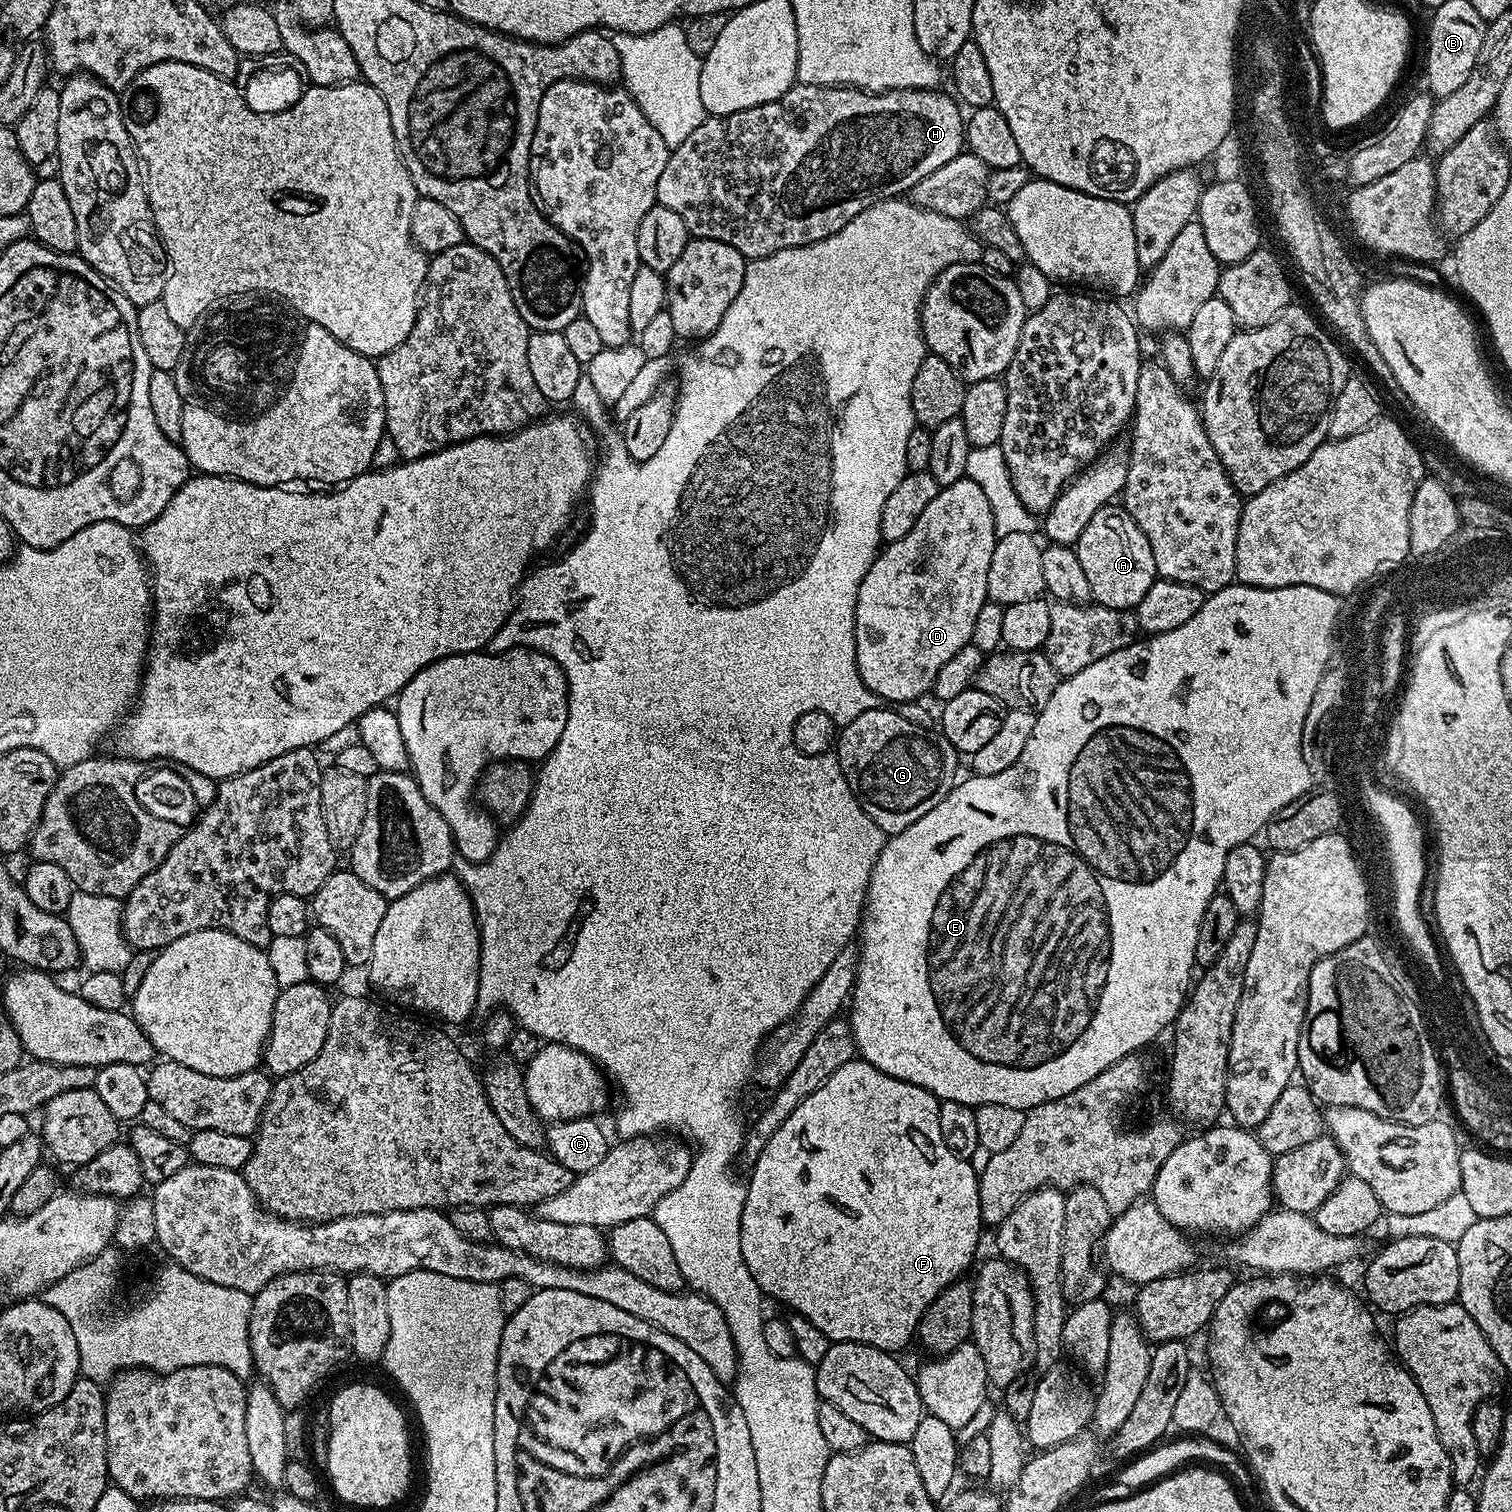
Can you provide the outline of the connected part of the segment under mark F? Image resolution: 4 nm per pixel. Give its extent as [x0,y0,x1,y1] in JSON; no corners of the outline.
[740,1058,982,1354]

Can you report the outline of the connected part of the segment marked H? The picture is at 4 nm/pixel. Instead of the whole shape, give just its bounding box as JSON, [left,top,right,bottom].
[656,84,966,260]

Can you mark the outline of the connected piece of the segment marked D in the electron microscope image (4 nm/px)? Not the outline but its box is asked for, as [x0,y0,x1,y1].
[856,478,997,706]

